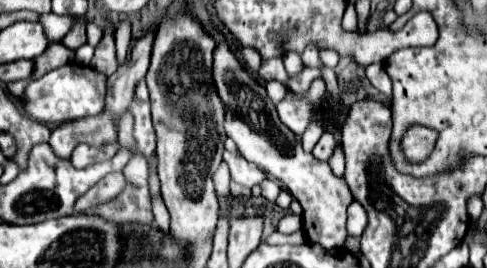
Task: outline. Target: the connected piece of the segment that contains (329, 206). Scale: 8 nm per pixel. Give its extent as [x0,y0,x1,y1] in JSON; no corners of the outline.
[213,44,353,250]

